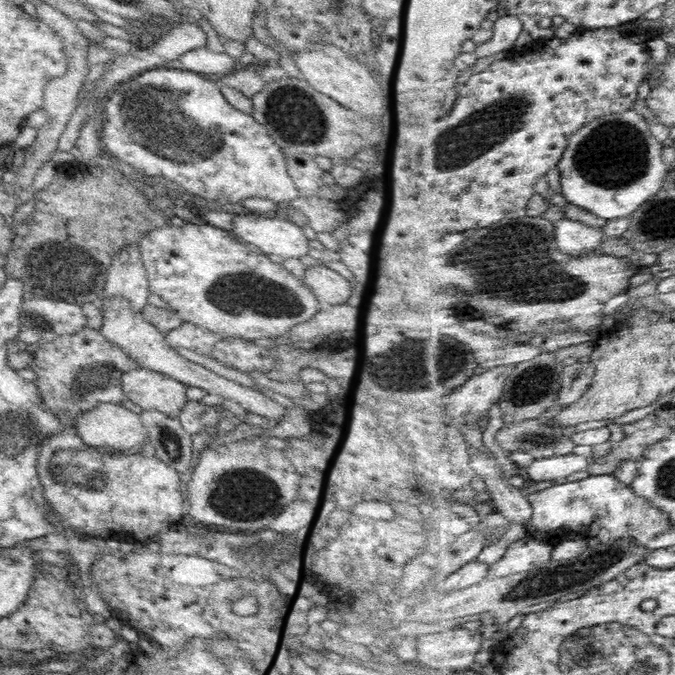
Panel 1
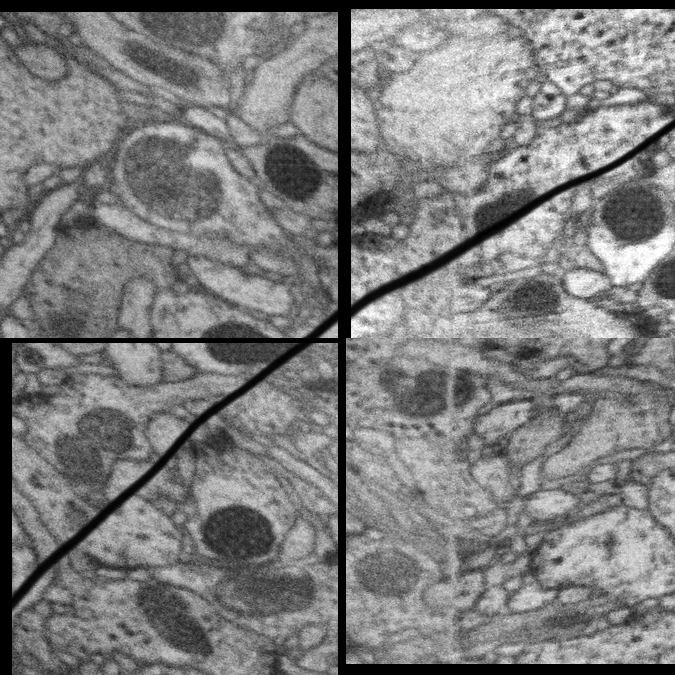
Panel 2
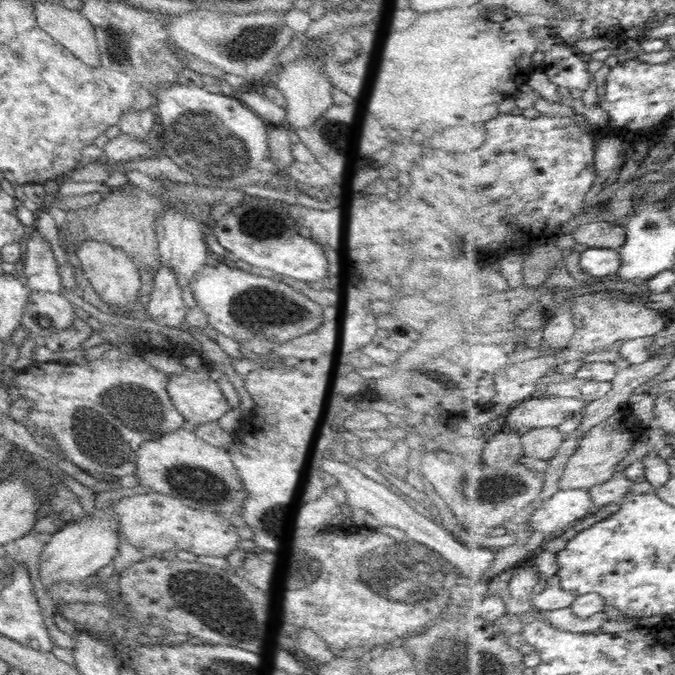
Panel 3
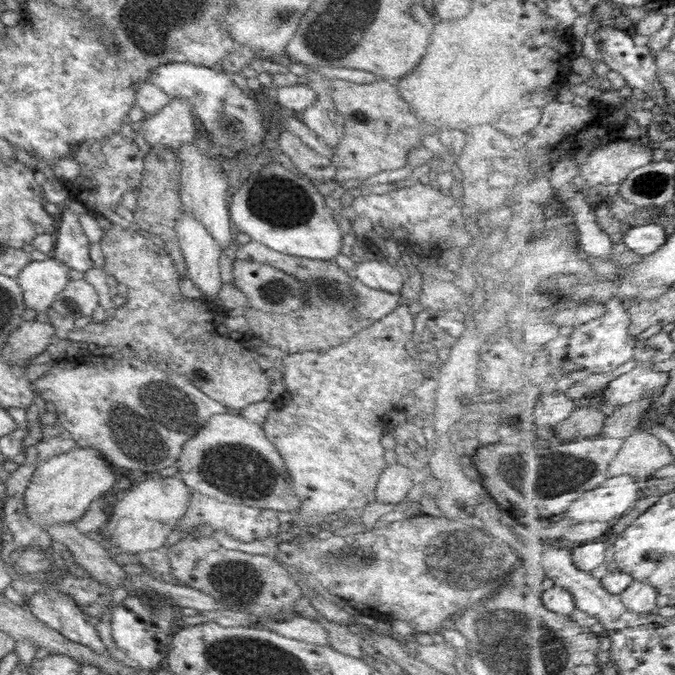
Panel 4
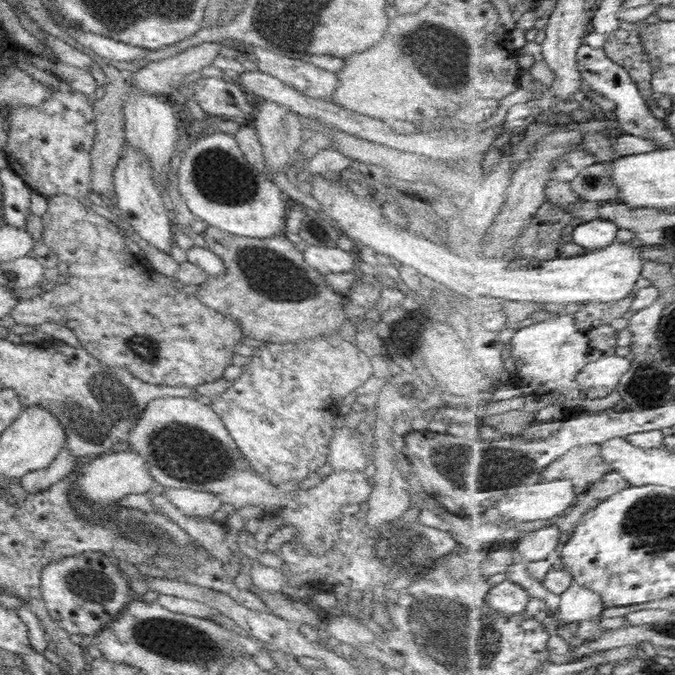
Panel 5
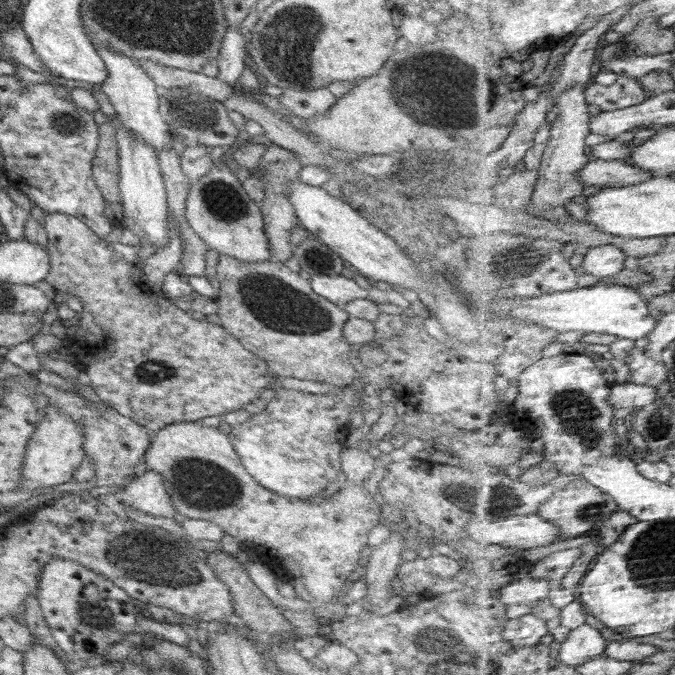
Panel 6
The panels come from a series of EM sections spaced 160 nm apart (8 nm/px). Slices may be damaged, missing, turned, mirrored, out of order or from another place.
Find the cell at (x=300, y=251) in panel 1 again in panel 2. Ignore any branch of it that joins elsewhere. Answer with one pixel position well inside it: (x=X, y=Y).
(x=245, y=293)

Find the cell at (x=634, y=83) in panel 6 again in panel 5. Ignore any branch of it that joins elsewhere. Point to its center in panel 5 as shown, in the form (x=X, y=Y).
(x=635, y=116)

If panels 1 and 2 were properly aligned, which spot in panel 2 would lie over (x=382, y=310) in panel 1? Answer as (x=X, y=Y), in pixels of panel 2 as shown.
(x=404, y=339)

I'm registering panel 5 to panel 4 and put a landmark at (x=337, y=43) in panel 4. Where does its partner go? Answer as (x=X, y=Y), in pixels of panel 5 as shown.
(x=294, y=28)

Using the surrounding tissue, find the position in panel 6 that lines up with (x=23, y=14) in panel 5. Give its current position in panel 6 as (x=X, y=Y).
(x=31, y=44)

